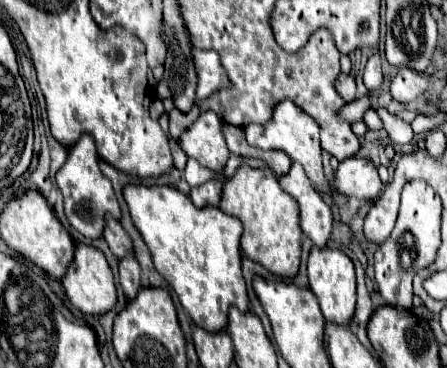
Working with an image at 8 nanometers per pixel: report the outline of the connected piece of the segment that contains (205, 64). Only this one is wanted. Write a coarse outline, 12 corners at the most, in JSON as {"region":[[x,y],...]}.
{"region":[[195,45],[197,97],[205,99],[225,85],[215,51]]}

